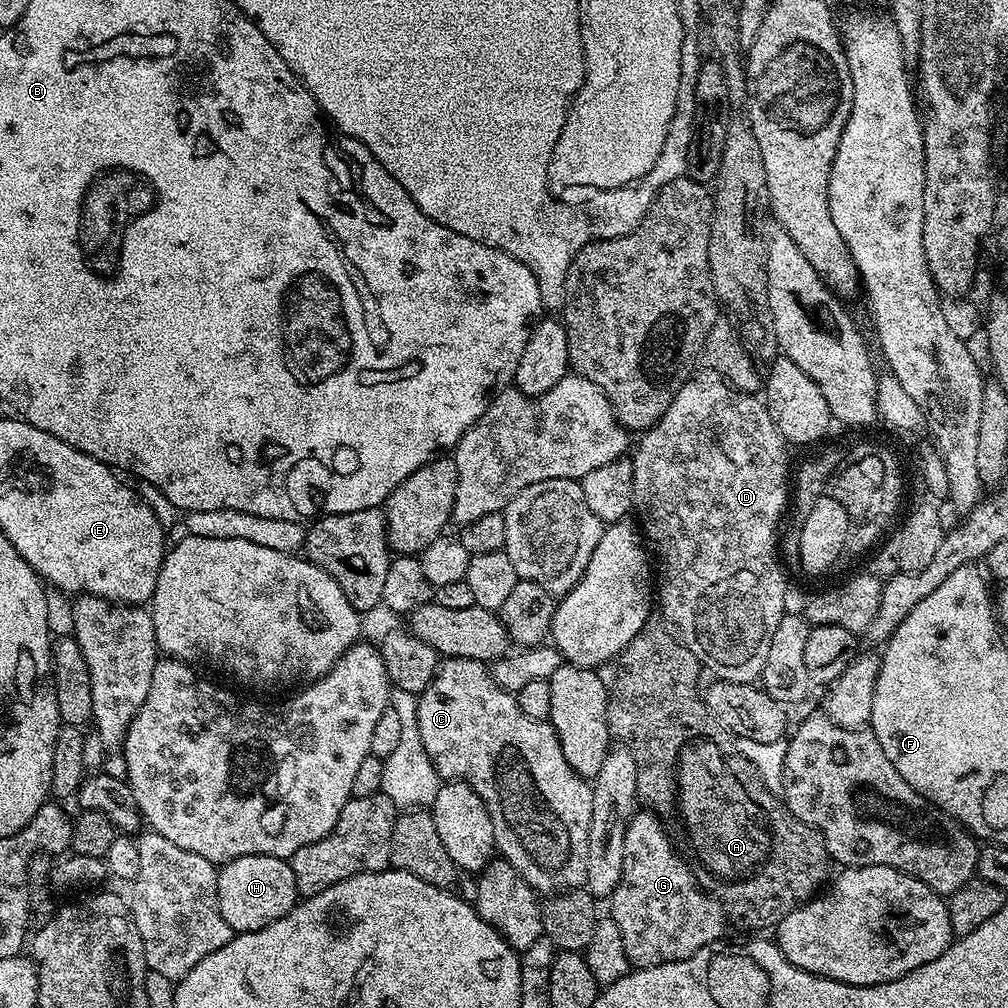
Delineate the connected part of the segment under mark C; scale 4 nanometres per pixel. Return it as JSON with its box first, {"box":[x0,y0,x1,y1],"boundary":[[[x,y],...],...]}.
{"box":[416,656,594,894],"boundary":[[[453,656],[441,659],[435,672],[432,673],[432,681],[426,686],[424,692],[419,693],[416,701],[416,717],[418,718],[418,734],[422,738],[422,746],[426,746],[426,754],[430,758],[430,762],[434,766],[434,770],[438,770],[441,781],[447,782],[450,780],[464,780],[474,790],[474,794],[478,794],[478,798],[482,798],[482,802],[486,806],[486,810],[490,814],[490,822],[494,822],[494,838],[496,839],[496,852],[503,859],[510,862],[510,866],[514,866],[514,870],[518,870],[518,874],[522,874],[522,878],[531,888],[535,888],[540,894],[555,894],[557,892],[567,892],[569,888],[578,888],[584,884],[586,878],[586,850],[588,849],[588,839],[590,838],[590,814],[594,814],[594,794],[592,793],[592,785],[583,776],[579,776],[572,767],[570,762],[566,762],[566,754],[562,754],[562,746],[558,742],[556,732],[552,729],[551,723],[548,720],[535,720],[534,718],[526,718],[526,714],[522,714],[522,710],[518,706],[515,695],[506,690],[499,688],[494,682],[489,665],[482,660],[474,658],[454,658]]]}

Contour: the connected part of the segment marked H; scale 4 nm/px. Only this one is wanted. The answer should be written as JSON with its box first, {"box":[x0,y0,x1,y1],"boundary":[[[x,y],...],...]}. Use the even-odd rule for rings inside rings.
{"box":[217,856,298,933],"boundary":[[[243,856],[234,858],[229,864],[217,871],[218,906],[222,910],[222,918],[226,918],[233,933],[253,932],[278,918],[282,918],[298,903],[298,893],[294,882],[294,870],[288,860],[279,860],[276,856]]]}

